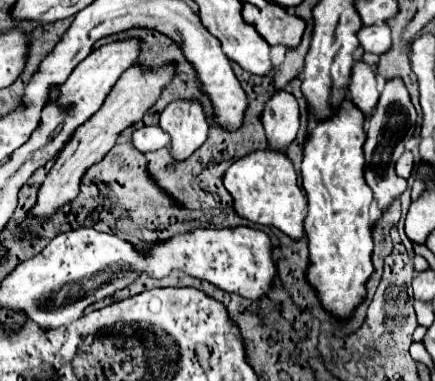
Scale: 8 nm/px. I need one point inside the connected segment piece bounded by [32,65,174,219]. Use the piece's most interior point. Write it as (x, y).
(137, 89)

